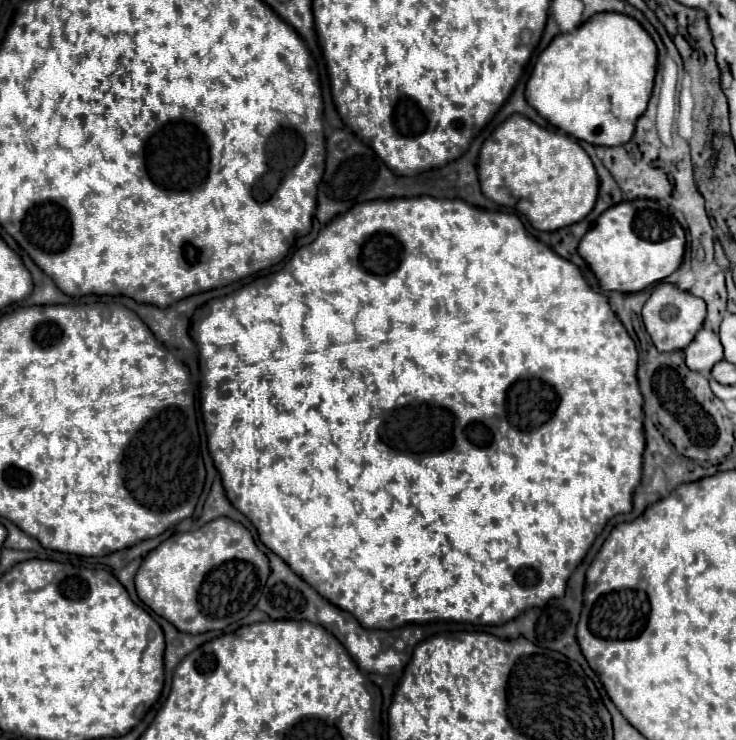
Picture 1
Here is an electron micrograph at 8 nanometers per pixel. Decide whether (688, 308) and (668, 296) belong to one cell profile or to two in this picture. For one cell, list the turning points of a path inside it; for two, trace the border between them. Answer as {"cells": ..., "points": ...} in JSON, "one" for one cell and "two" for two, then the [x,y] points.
{"cells":"one","points":[[679,297]]}

